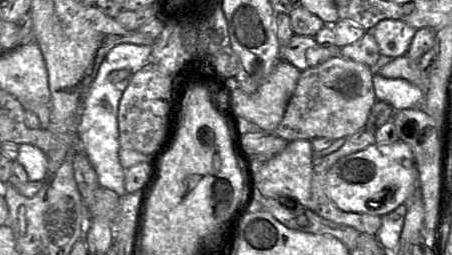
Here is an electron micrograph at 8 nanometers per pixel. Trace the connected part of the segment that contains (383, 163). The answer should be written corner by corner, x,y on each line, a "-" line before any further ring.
404,141
379,145
338,160
328,171
326,193
341,209
347,212
383,216
403,203
408,203
419,191
419,176
413,149

